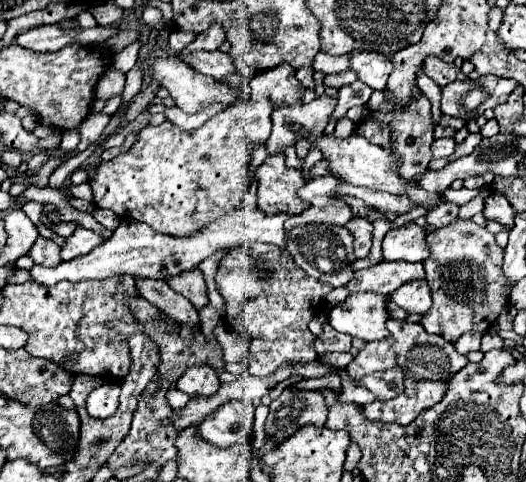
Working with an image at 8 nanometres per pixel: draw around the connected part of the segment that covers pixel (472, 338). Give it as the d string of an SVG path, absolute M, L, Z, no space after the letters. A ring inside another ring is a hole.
M470 331L470 333L462 335L462 339L458 339L454 345L456 345L458 353L464 353L466 355L470 351L478 351L480 349L480 341L482 341L482 333Z

